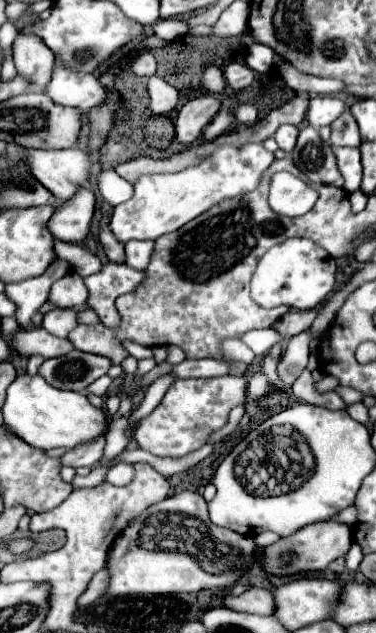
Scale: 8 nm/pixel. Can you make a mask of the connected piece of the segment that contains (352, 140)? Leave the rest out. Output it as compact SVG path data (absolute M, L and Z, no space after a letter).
M345 110L333 124L331 124L331 138L333 146L359 146L359 128L355 118L349 110Z

